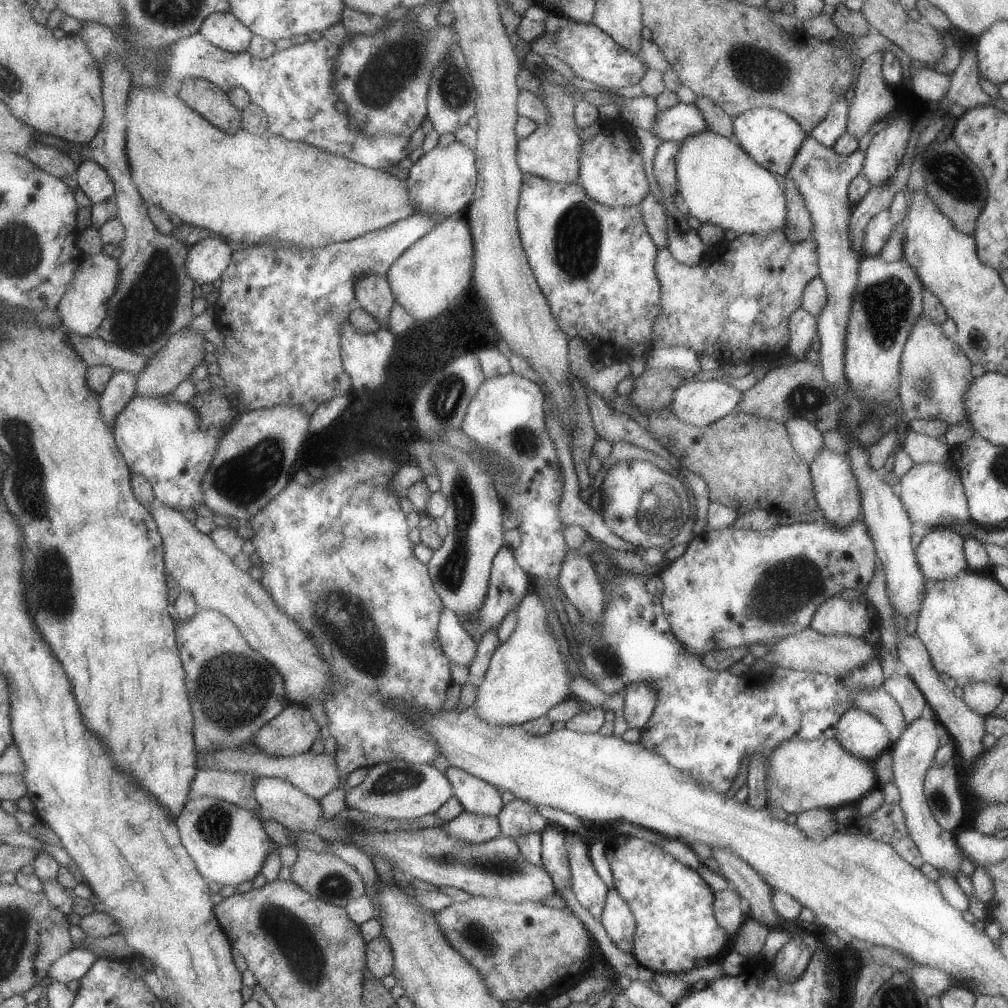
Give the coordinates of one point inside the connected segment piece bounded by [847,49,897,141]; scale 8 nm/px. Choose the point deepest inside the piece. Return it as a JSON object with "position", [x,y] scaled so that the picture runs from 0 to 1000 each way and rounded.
{"position":[867,100]}

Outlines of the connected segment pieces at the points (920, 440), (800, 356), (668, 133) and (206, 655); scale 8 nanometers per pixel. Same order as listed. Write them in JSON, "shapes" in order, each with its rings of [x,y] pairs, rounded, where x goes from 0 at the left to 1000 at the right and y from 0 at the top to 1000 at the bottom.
{"shapes":[[[[903,425],[897,438],[897,447],[907,459],[932,459],[943,454],[943,443],[929,434],[906,429]]],[[[792,304],[783,318],[783,350],[789,358],[799,357],[802,347],[806,346],[806,337],[811,331],[811,315]]],[[[675,101],[667,107],[655,110],[647,131],[655,140],[679,141],[698,129],[702,129],[702,123],[691,105]]],[[[198,604],[197,608],[187,618],[179,621],[179,643],[183,659],[187,663],[187,679],[190,687],[190,698],[194,702],[193,727],[198,747],[226,745],[235,743],[240,736],[251,736],[259,722],[281,708],[288,699],[285,675],[266,657],[258,647],[254,647],[240,624],[229,612],[212,604]]]]}

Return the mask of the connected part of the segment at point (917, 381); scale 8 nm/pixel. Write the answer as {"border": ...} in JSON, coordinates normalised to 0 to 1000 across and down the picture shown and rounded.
{"border":[[[915,313],[903,329],[894,355],[892,393],[895,419],[931,416],[947,422],[960,418],[956,392],[969,370],[952,342],[935,328],[934,320],[921,319]]]}

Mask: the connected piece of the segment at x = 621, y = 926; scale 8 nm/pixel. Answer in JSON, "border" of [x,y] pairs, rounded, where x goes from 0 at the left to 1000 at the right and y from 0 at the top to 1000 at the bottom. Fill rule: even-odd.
{"border":[[[608,879],[603,883],[603,900],[599,901],[599,909],[595,915],[617,944],[627,945],[631,913],[615,885]]]}

